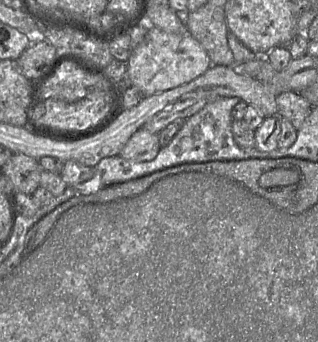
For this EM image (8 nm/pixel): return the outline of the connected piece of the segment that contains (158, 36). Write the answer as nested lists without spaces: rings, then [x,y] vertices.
[[[149,25],[143,41],[133,50],[126,63],[131,85],[136,87],[144,98],[187,84],[204,74],[212,65],[204,48],[188,31],[177,35]]]

